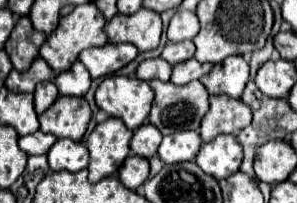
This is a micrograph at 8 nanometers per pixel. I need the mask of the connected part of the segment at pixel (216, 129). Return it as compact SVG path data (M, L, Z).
M228 95L210 97L210 109L202 119L200 137L202 141L212 141L222 133L234 133L244 129L252 121L252 111L240 99Z

